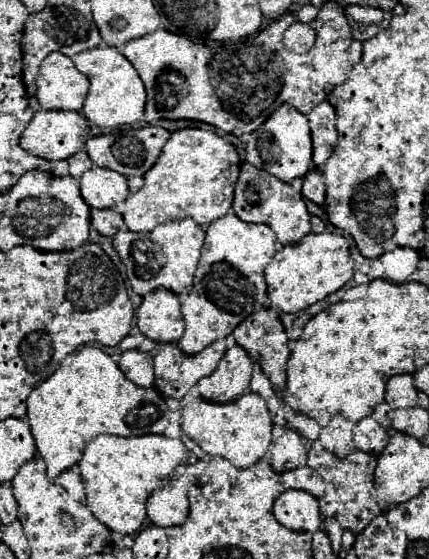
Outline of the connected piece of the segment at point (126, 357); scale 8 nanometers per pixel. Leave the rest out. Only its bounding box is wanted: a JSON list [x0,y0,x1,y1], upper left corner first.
[119,350,155,388]

